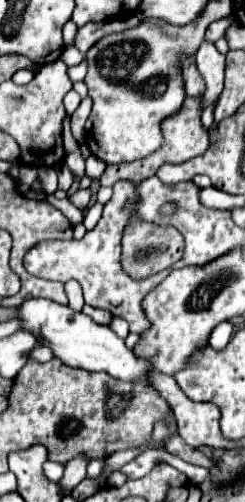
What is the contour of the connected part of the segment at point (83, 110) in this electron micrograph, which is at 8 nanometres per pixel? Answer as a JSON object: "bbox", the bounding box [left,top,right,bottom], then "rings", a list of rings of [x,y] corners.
{"bbox":[72,98,90,142],"rings":[[[84,98],[78,106],[78,110],[72,114],[72,136],[78,140],[78,142],[84,142],[84,124],[88,120],[88,114],[90,114],[90,98]]]}

